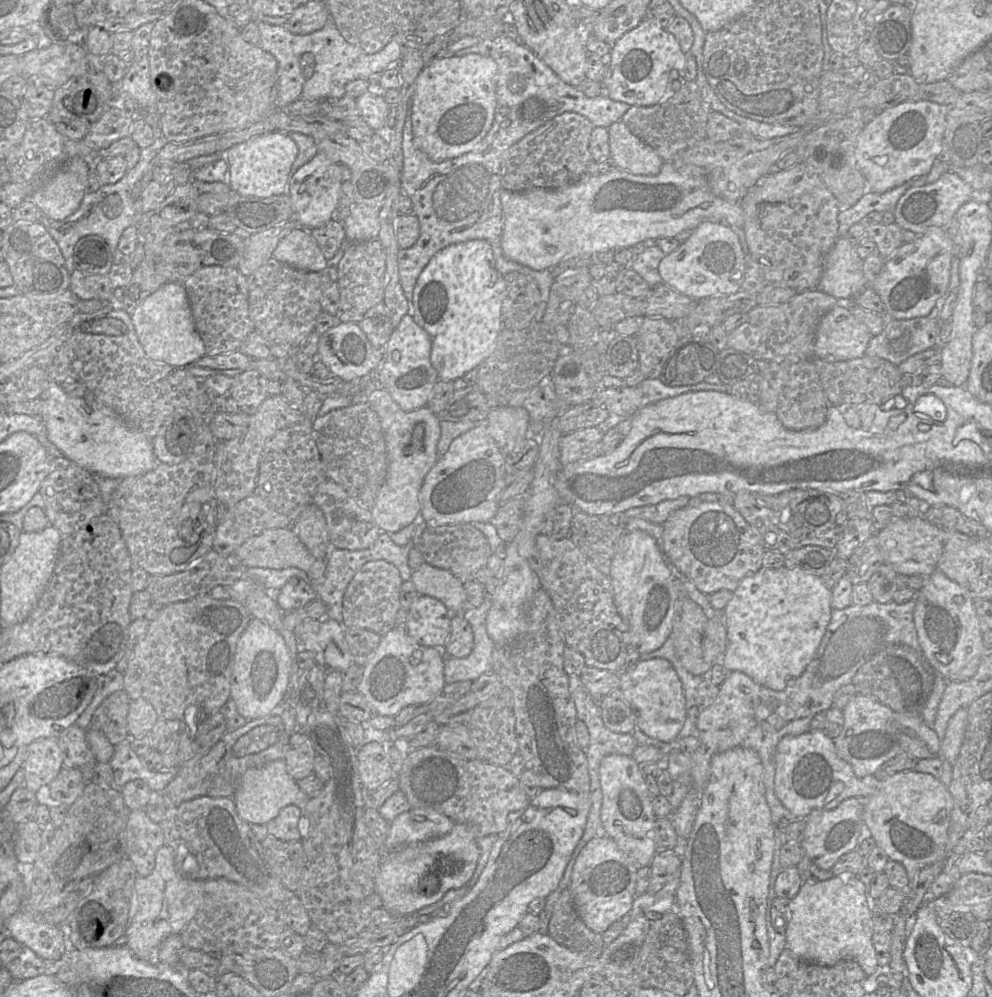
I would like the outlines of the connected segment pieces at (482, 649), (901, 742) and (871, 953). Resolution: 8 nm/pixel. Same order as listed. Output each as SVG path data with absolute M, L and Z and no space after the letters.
M484 599L478 607L465 608L462 616L470 623L474 634L474 647L464 658L444 654L444 680L446 684L475 681L485 673L492 672L493 651L496 647L489 637L486 618L492 600Z
M856 694L843 709L843 726L840 734L833 739L836 754L850 764L855 776L859 779L874 778L880 766L901 753L907 753L917 760L932 759L941 755L941 741L937 733L927 726L920 715L898 713L874 698Z
M843 873L839 876L834 876L829 880L822 881L822 882L815 882L815 883L803 883L800 887L798 894L792 898L788 903L788 926L785 933L786 938L786 947L799 959L812 963L817 964L820 966L833 966L836 963L851 959L854 960L863 970L865 975L867 976L867 980L875 981L879 977L875 977L876 970L878 968L877 959L875 950L872 943L872 911L868 907L866 891L864 884L858 879L858 877L851 873Z

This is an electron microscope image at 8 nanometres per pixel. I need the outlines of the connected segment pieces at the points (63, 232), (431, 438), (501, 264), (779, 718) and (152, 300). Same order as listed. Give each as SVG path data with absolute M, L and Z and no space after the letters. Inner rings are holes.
M164 137L155 139L152 145L140 151L140 160L134 169L128 170L114 184L103 185L95 192L87 192L83 196L79 208L65 219L50 220L44 217L41 218L42 224L59 245L69 273L76 270L73 260L74 247L84 236L95 234L103 237L108 242L112 255L118 250L118 244L123 232L126 228L136 224L137 215L140 215L135 207L136 199L132 196L132 189L147 173L150 162L167 143Z
M375 389L366 401L377 414L386 444L388 470L371 513L382 532L398 532L419 515L419 492L427 473L438 460L437 444L441 435L440 420L426 406L405 412L385 389Z
M503 35L493 39L481 39L477 44L462 49L456 52L455 55L461 56L471 53L490 57L495 61L498 68L494 120L488 133L474 149L457 158L445 160L440 163L431 161L424 152L413 145L410 109L408 110L403 131L403 166L400 173L400 183L402 193L412 202L412 214L419 220L420 234L413 246L398 251L397 264L399 280L404 296L411 303L416 281L436 253L454 244L470 240L486 240L492 247L496 268L503 276L516 271L528 275L536 281L541 295L541 302L534 316L534 321L540 322L545 312L554 277L548 269L533 270L508 259L503 253L501 246L503 215L500 199L503 190L501 185L502 163L510 147L559 114L575 112L587 118L594 127L608 128L613 123L621 121L625 112L630 108L630 105L624 102L614 101L606 94L601 94L595 98L587 97L577 87L571 86L561 80L549 66L521 41L516 41Z
M915 592L912 599L902 604L893 601L879 603L873 600L866 605L850 604L843 609L832 609L830 621L812 660L802 674L790 681L784 690L771 690L757 684L742 672L731 671L721 684L713 703L701 712L696 706L695 699L703 676L693 675L682 666L670 636L660 648L641 654L640 660L653 658L668 660L681 681L685 696L686 719L677 738L674 741L653 744L653 747L665 754L664 768L673 781L673 792L667 797L673 811L678 808L688 792L699 791L701 796L710 778L710 762L713 755L736 747L744 747L756 751L759 755L763 767L765 798L774 829L778 828L782 818L791 823L806 819L793 815L776 797L774 777L777 744L786 735L800 735L809 731L812 718L833 706L835 692L841 686L851 683L856 672L875 653L890 645L904 645L920 654L914 622L918 593ZM690 735L697 736L699 746L691 755L691 767L685 768L674 762L673 756L667 755L677 751L677 740Z
M167 282L160 286L135 309L131 321L145 354L156 362L183 368L205 355L205 346L196 329L187 292L181 283Z

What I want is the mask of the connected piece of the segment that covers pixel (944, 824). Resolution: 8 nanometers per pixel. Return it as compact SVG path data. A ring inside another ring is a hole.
M912 769L878 781L877 791L863 801L863 821L876 847L904 866L909 879L906 891L911 892L922 869L946 857L952 795L933 775Z

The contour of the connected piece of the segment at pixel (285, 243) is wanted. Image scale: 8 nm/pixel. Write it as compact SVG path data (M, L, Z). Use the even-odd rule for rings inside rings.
M298 227L286 235L279 242L272 258L305 272L322 272L328 265L310 230L304 227Z

